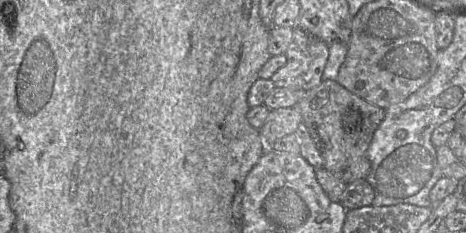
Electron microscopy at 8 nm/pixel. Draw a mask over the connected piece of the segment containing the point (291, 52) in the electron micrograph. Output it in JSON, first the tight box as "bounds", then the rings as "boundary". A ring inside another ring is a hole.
{"bounds":[271,27,329,90],"boundary":[[[295,27],[286,52],[286,63],[271,77],[275,87],[310,90],[323,81],[322,75],[329,56],[328,45]]]}

